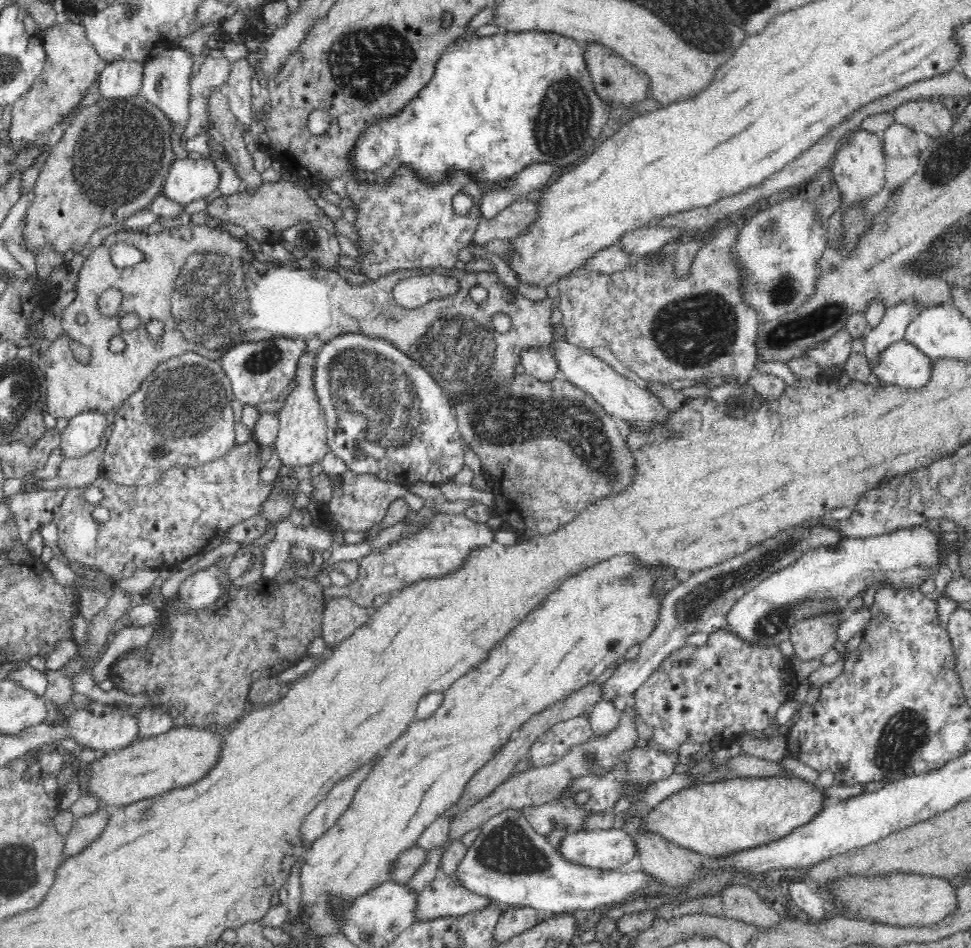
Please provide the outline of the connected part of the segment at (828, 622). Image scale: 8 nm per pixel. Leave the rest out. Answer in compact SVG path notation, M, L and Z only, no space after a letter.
M843 609L806 615L806 618L796 620L790 626L788 636L794 657L802 661L820 660L833 648L840 622L845 619Z

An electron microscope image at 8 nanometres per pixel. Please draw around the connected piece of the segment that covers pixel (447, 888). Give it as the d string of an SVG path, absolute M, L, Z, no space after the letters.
M443 875L416 895L413 902L413 922L430 922L444 917L461 917L479 912L488 905L486 899L459 888L451 875Z

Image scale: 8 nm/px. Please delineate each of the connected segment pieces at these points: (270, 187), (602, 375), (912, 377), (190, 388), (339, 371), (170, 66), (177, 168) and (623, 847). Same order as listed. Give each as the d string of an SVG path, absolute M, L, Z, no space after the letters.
M284 180L262 181L249 191L242 189L232 194L222 193L208 203L205 213L210 219L242 226L246 236L254 238L258 244L265 243L272 232L284 232L290 225L303 220L315 221L316 225L328 229L332 234L337 234L330 218L323 215L324 220L322 220L322 211L316 206L314 200L311 200L306 190Z
M553 336L550 341L552 356L556 359L559 375L576 383L576 386L591 394L611 417L625 422L634 421L638 425L647 425L654 418L662 420L668 410L664 408L658 397L650 390L640 388L630 378L620 375L610 365L587 349L568 341L563 336Z
M900 340L884 347L870 359L869 370L883 383L919 387L927 381L930 360L921 350Z
M184 351L181 355L168 358L162 362L156 363L144 378L136 383L135 391L123 400L123 403L118 407L116 417L114 418L114 426L111 426L108 444L106 446L106 454L104 454L104 462L102 475L126 487L139 487L149 485L151 482L156 482L167 470L184 465L187 468L194 468L196 465L202 465L203 462L214 461L216 458L225 455L228 451L236 448L236 418L232 411L233 392L229 382L229 378L225 376L224 369L218 361L212 358L206 358L199 351Z
M346 331L334 335L331 339L321 343L317 355L313 357L311 379L321 412L324 415L328 444L331 451L341 458L347 470L356 474L372 474L382 482L389 482L400 487L408 487L412 484L428 484L428 486L440 487L445 483L453 482L454 478L464 470L463 466L466 466L466 446L452 410L450 394L440 386L440 382L436 382L436 378L424 368L422 363L416 361L414 357L408 355L400 347L396 347L392 341L362 331Z
M175 43L168 49L161 50L154 60L147 62L142 67L142 84L139 93L152 103L156 103L158 108L164 109L172 119L182 123L180 126L182 140L184 140L184 126L190 117L190 88L192 88L194 70L196 70L196 54Z
M201 158L176 159L170 166L162 186L162 196L168 200L184 206L200 198L206 198L219 187L220 175L215 164Z
M592 827L575 833L566 833L557 842L556 851L566 862L592 869L610 870L631 860L636 853L636 849L634 839L627 829Z

